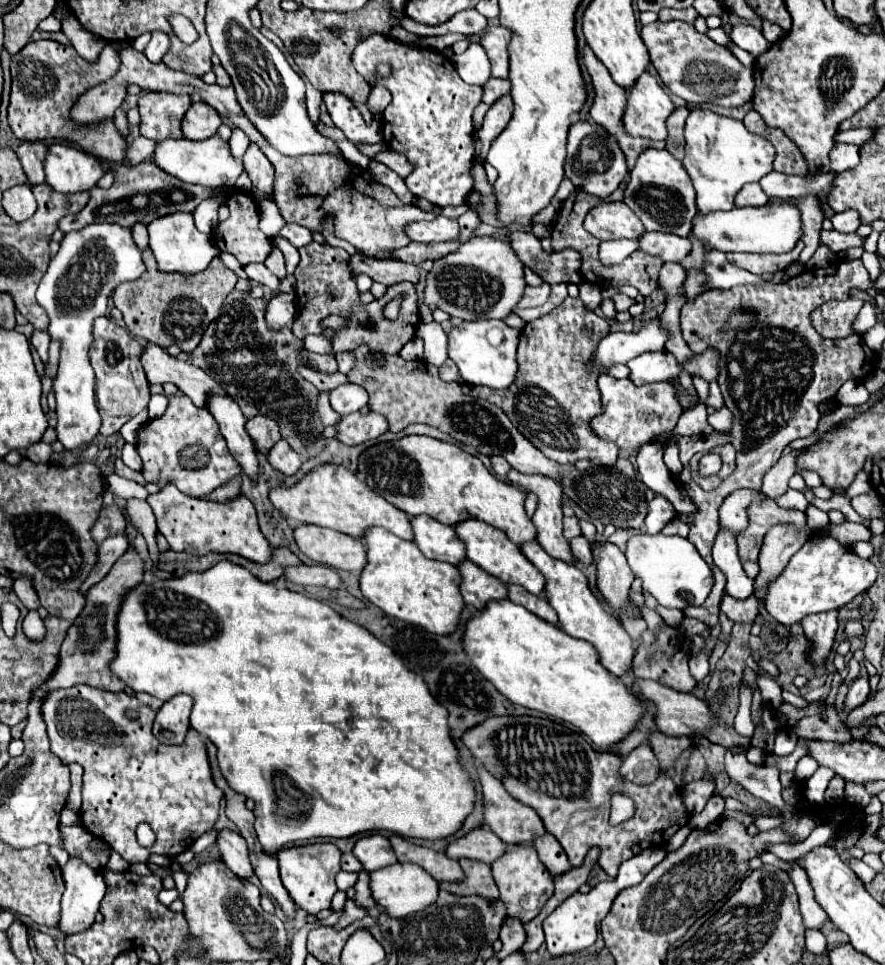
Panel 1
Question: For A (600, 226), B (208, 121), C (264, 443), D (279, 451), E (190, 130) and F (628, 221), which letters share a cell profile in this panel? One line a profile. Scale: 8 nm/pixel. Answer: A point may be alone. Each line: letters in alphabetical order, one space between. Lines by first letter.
A F
B E
C
D

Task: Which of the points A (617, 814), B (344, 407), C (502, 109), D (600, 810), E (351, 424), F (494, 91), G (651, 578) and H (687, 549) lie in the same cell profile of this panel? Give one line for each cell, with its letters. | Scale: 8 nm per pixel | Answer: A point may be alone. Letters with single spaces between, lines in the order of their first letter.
A
B
C
D
E
F
G H

